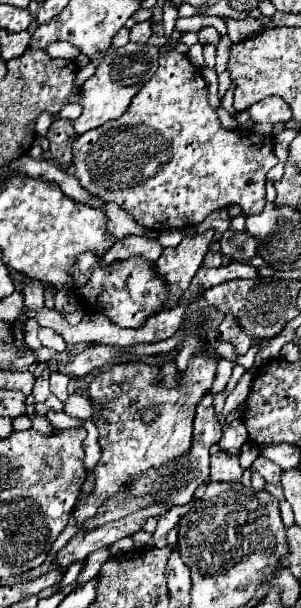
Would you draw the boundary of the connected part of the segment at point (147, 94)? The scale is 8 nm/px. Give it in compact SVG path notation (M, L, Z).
M176 50L162 52L156 74L142 86L138 96L134 96L128 110L118 120L110 120L78 136L72 144L72 154L72 164L76 166L74 176L84 190L104 202L116 202L140 226L154 232L196 226L210 212L232 204L238 204L248 216L262 212L266 204L266 174L278 164L270 136L224 130L220 126L218 114L208 106L206 82L200 68L192 66L190 60Z

